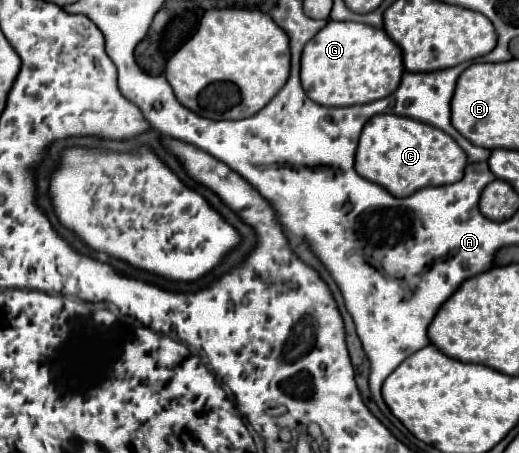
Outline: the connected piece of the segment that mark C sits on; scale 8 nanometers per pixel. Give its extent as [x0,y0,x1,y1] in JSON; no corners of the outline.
[355,114,465,198]

